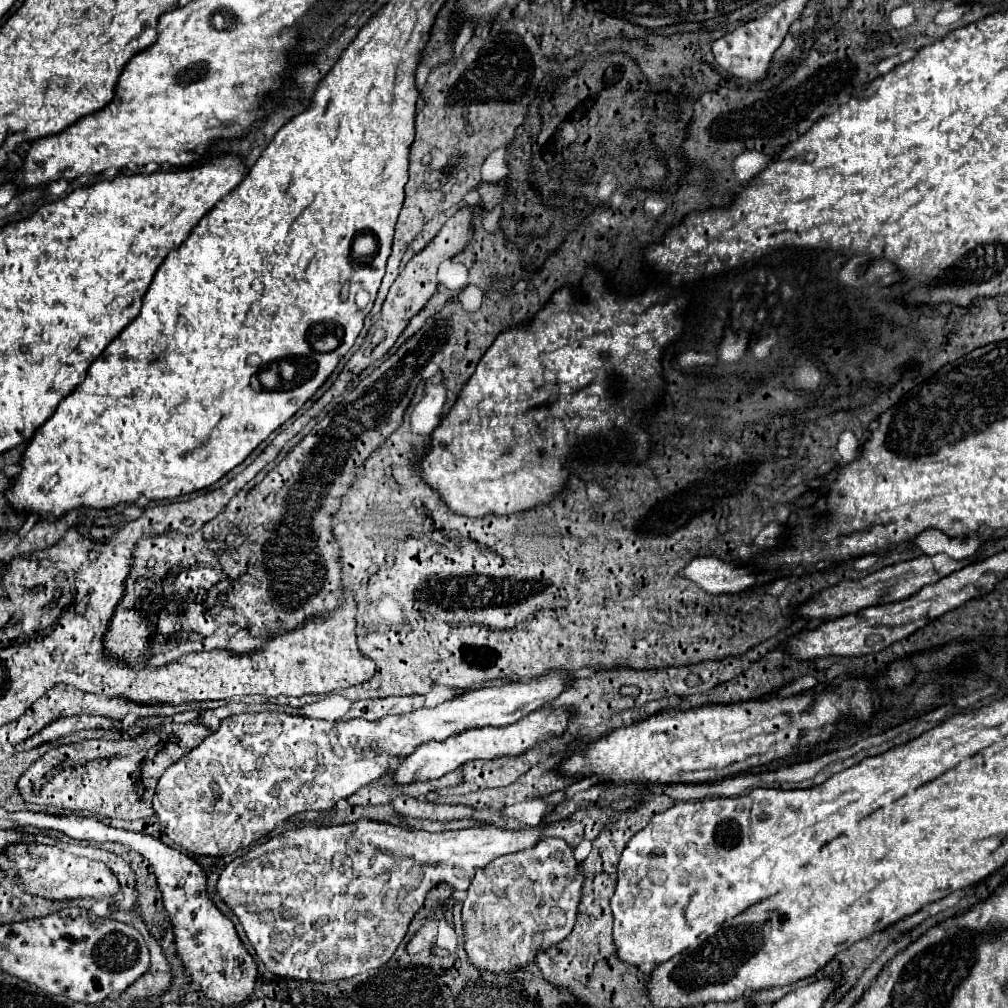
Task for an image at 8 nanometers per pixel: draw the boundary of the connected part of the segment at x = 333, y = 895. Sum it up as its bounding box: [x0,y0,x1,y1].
[218,819,540,983]

